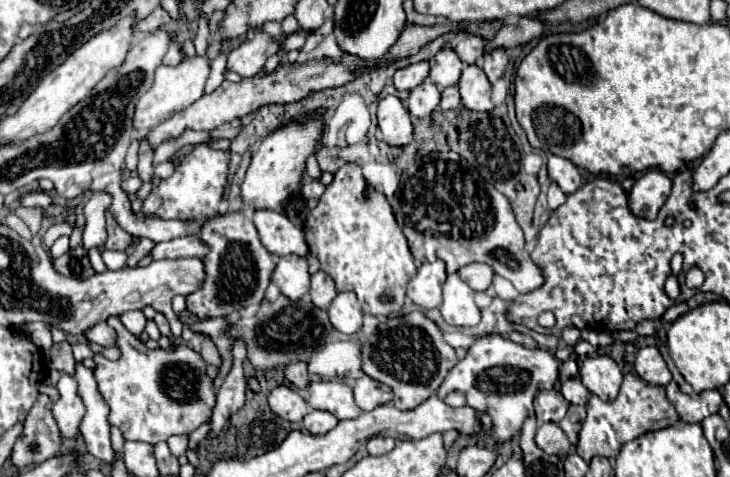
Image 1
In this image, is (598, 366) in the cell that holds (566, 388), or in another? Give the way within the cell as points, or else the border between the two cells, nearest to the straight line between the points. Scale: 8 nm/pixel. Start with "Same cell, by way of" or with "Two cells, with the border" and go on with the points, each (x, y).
Two cells, with the border (579, 377), (582, 379), (583, 385), (585, 385), (585, 387), (589, 389), (589, 391), (592, 394)

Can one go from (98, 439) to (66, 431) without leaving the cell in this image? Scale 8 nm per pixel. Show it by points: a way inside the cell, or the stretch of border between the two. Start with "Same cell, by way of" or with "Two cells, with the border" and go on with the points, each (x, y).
Two cells, with the border (73, 376), (78, 385), (77, 393), (83, 400), (83, 405), (85, 405), (86, 409), (85, 416), (81, 419), (81, 424), (79, 425), (80, 433)

